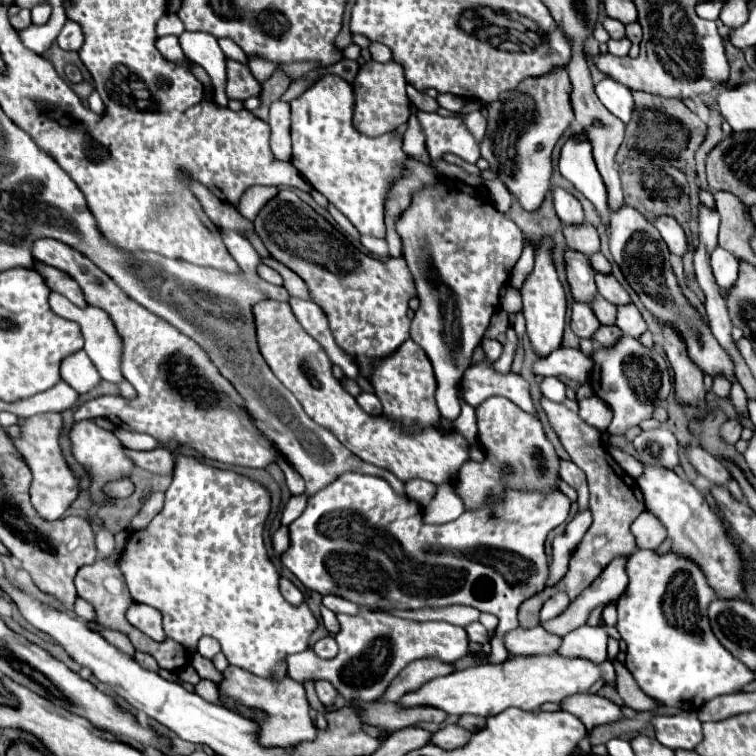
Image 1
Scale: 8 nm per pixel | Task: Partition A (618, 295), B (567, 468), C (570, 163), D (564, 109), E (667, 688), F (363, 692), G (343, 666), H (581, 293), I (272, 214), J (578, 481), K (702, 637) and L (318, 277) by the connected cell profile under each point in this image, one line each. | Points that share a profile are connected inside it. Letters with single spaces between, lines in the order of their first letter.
A
B J
C
D
E K
F G
H
I L

